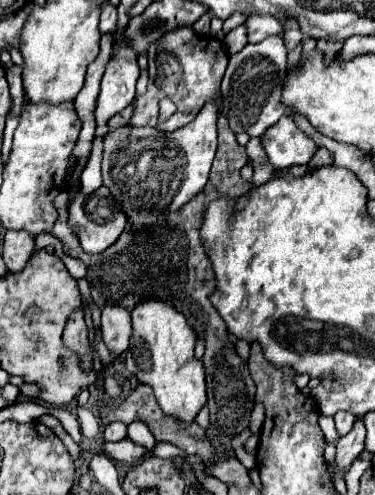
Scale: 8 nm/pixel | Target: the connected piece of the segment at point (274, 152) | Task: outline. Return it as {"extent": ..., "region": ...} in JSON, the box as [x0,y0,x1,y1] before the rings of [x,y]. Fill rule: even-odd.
{"extent":[262,116,316,168],"region":[[[282,116],[278,124],[266,130],[262,146],[268,154],[268,162],[274,168],[290,168],[294,164],[308,164],[316,154],[316,144],[306,132],[302,132],[292,116]]]}

